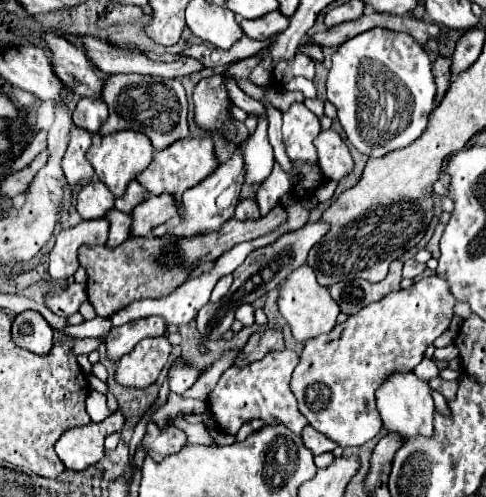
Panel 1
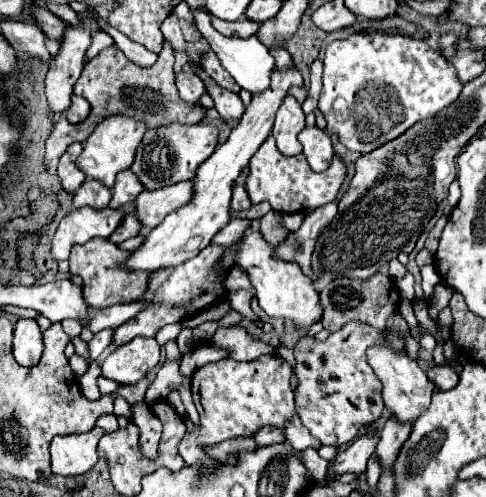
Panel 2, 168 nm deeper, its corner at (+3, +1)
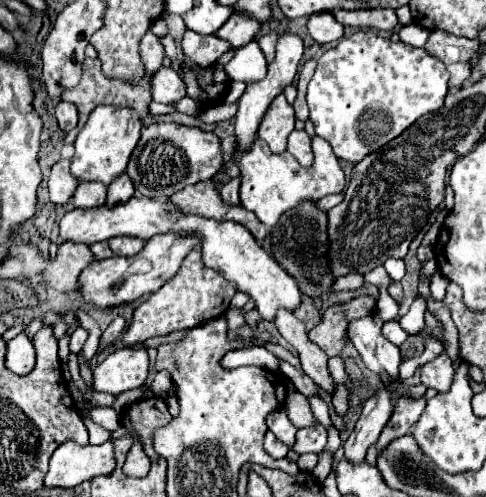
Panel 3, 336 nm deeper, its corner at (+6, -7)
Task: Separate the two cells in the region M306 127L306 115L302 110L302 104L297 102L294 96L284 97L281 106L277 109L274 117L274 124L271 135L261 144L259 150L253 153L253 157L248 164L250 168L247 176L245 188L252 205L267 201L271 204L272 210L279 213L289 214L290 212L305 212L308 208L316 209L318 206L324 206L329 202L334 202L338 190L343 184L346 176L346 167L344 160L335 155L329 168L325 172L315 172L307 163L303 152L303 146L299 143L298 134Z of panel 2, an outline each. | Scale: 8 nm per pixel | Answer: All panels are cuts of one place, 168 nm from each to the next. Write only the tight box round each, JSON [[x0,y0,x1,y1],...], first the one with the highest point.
[[272,96,306,157],[245,134,346,214]]

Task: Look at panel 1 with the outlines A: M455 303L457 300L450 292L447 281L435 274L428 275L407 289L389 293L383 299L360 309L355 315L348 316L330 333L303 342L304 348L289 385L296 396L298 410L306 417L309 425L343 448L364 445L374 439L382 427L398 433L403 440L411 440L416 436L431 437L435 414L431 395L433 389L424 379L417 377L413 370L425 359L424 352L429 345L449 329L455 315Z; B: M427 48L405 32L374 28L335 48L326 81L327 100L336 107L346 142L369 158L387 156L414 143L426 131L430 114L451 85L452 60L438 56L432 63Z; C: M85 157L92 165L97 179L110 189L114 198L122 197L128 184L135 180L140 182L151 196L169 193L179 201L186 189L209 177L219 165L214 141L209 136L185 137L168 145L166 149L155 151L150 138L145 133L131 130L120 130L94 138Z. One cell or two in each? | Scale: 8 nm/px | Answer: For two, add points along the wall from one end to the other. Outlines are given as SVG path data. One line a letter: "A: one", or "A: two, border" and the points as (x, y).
A: two, border (412, 371), (392, 372), (375, 390), (374, 399), (383, 426)
B: two, border (433, 63), (432, 74), (436, 87), (435, 99), (438, 102)
C: two, border (154, 150), (150, 163), (135, 177), (135, 180)

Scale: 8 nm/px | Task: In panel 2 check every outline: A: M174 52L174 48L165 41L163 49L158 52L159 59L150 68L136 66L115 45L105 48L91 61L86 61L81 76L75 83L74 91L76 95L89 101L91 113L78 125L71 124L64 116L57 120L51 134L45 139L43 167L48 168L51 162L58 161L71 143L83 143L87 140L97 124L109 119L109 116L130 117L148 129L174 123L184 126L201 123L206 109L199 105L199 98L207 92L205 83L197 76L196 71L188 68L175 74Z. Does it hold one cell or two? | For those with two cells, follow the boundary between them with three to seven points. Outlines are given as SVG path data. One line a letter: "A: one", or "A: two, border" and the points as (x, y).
A: two, border (176, 74), (174, 82), (178, 95), (188, 103), (198, 105)

